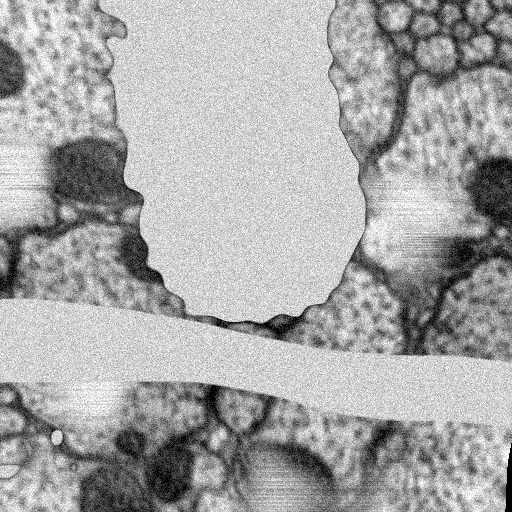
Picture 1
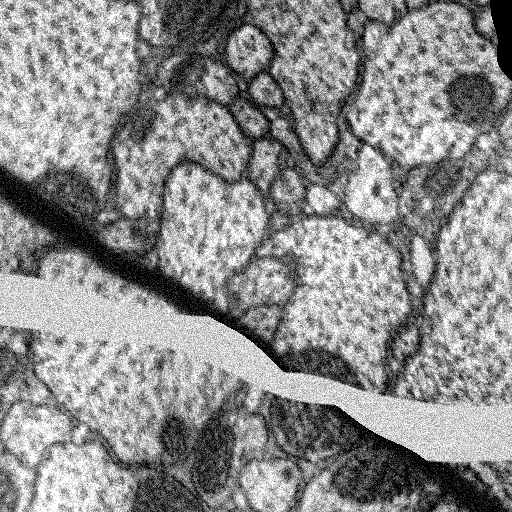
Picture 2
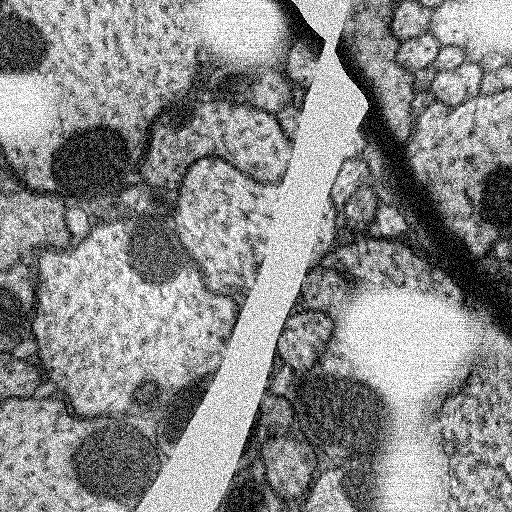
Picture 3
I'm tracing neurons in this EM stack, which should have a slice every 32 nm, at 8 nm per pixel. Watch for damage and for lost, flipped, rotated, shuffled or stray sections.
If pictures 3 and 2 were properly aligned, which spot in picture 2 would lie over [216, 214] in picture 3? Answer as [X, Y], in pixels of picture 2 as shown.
[195, 236]

